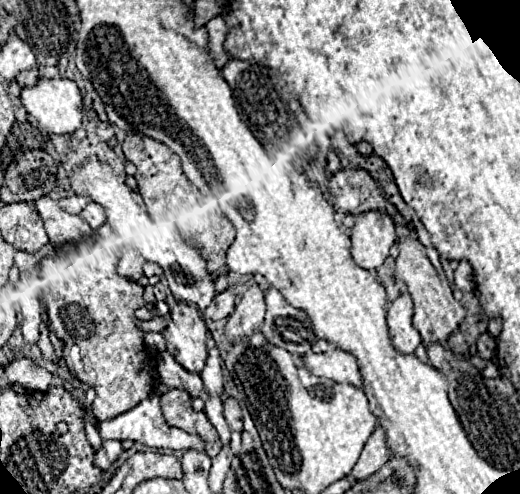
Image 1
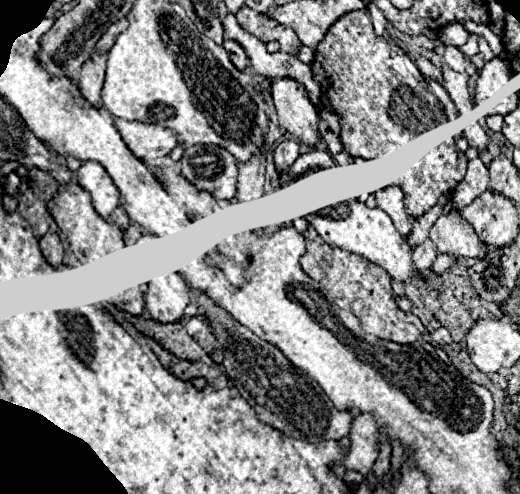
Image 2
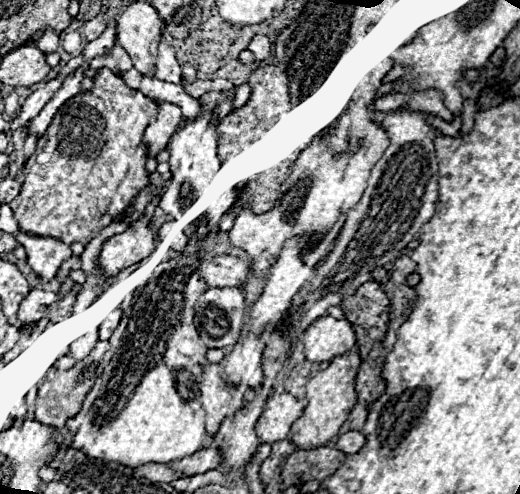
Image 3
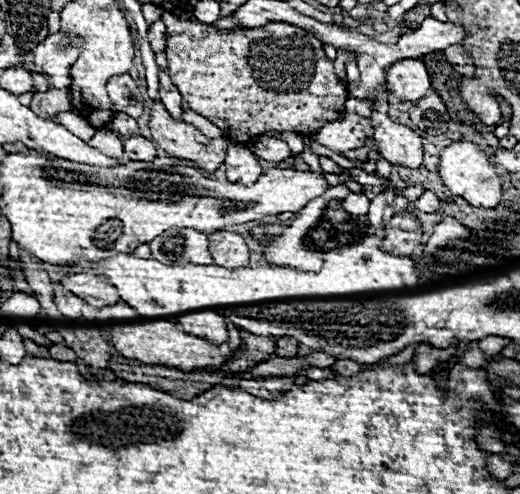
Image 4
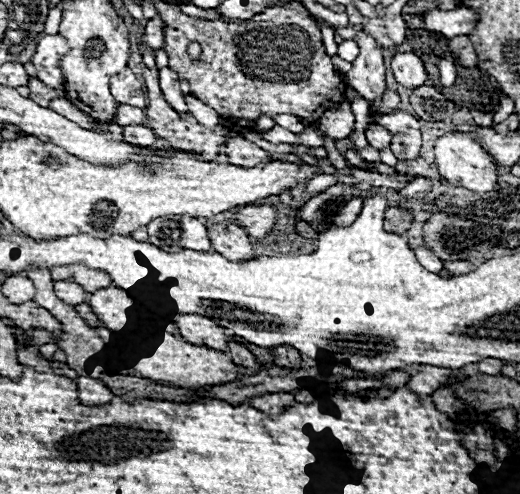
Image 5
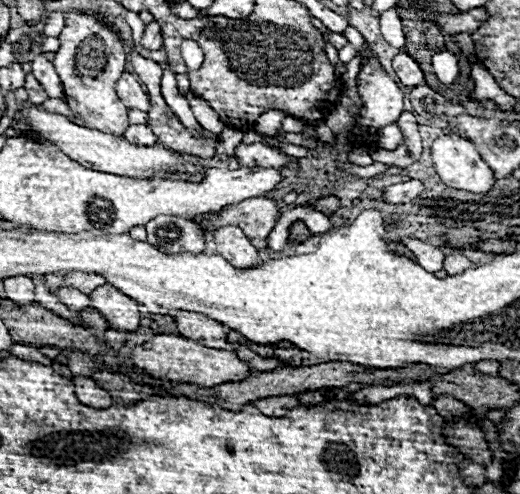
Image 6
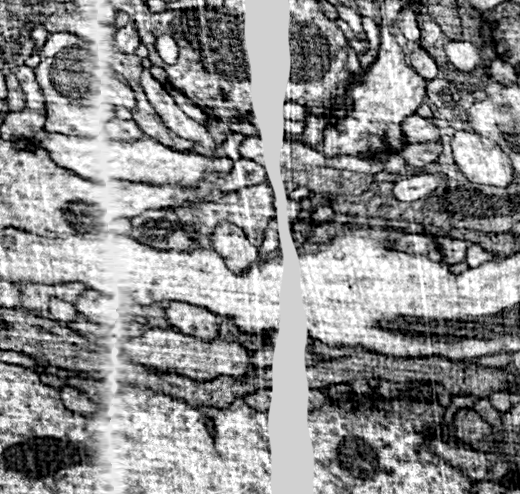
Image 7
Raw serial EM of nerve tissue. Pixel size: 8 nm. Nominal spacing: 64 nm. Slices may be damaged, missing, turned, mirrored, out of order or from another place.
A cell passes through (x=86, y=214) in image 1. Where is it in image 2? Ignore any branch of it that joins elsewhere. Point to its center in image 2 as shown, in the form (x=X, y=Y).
(x=424, y=255)

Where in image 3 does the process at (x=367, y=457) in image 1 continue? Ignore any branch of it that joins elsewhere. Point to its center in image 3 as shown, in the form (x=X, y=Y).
(x=209, y=457)

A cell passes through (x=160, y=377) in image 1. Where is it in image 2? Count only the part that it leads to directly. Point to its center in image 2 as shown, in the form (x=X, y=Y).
(x=275, y=66)

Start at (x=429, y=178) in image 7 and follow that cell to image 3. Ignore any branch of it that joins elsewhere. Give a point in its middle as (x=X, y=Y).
(x=260, y=46)

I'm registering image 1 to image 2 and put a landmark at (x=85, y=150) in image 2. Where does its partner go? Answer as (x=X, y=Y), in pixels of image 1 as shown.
(x=405, y=368)

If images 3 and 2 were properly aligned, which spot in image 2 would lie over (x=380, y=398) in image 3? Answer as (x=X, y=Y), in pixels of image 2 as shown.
(x=97, y=320)

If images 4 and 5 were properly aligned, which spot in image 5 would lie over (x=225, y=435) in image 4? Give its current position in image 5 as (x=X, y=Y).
(x=226, y=447)

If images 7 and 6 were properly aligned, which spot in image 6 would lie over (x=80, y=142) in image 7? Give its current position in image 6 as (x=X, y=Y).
(x=94, y=136)

